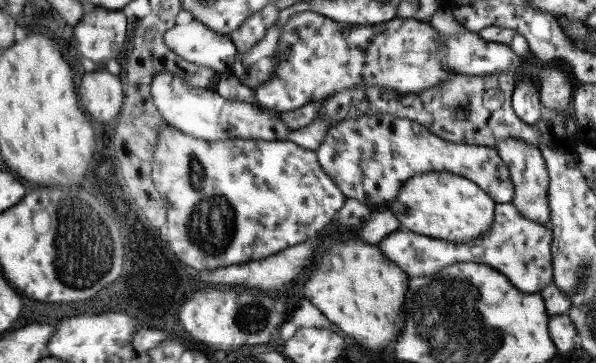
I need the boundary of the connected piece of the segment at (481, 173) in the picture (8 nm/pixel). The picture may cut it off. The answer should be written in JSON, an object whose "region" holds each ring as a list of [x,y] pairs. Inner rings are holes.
{"region":[[[359,115],[338,121],[330,125],[313,152],[323,172],[345,198],[375,207],[394,199],[407,179],[427,171],[447,171],[465,177],[496,204],[508,203],[513,196],[509,171],[495,148],[450,143],[415,121],[393,115]]]}

